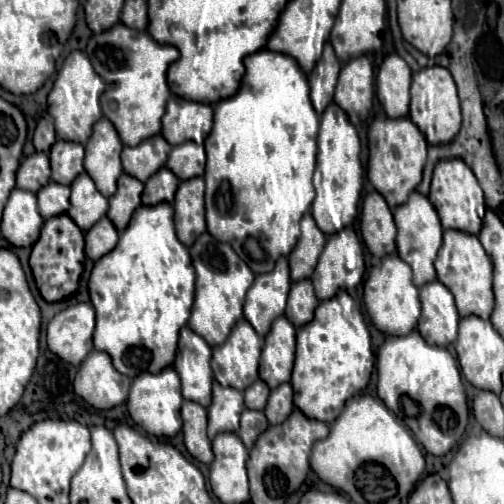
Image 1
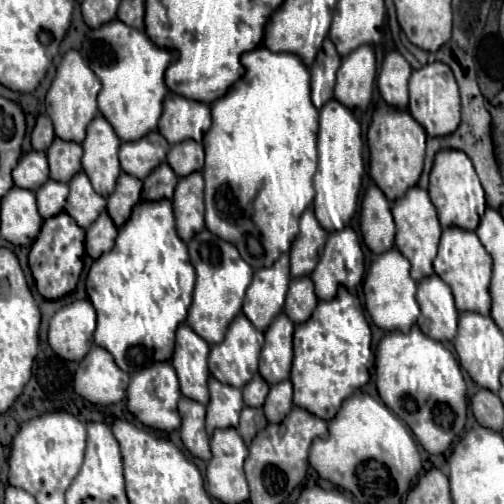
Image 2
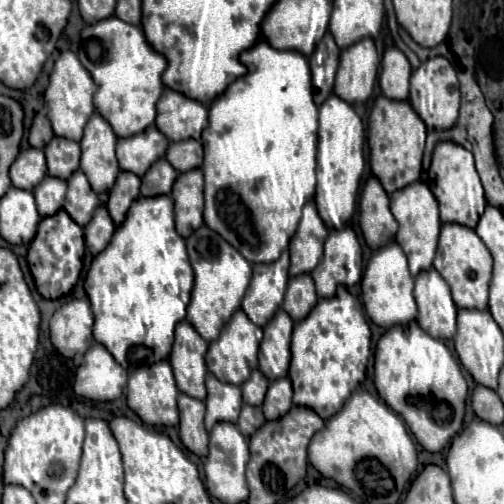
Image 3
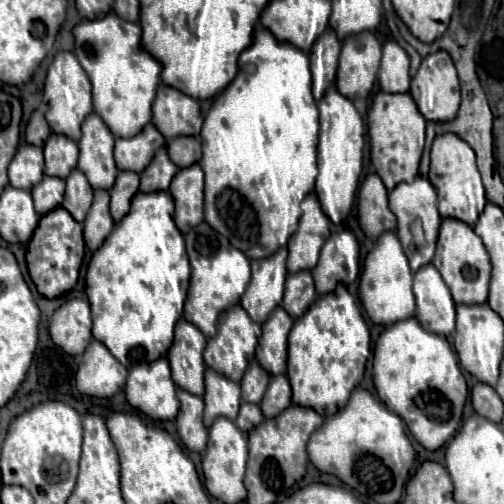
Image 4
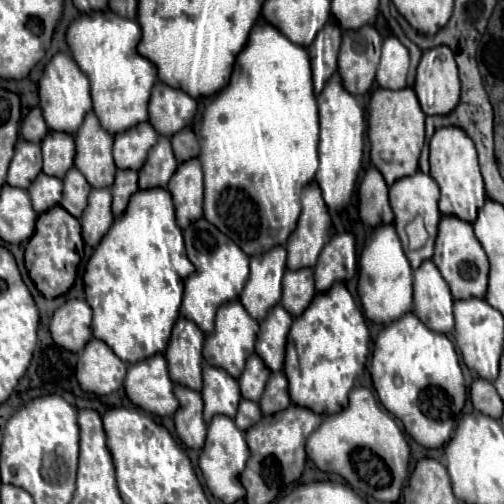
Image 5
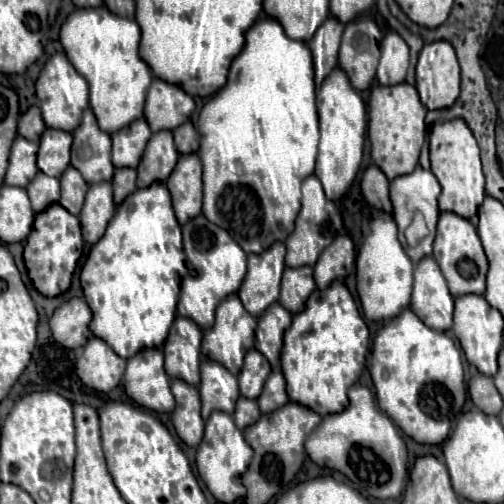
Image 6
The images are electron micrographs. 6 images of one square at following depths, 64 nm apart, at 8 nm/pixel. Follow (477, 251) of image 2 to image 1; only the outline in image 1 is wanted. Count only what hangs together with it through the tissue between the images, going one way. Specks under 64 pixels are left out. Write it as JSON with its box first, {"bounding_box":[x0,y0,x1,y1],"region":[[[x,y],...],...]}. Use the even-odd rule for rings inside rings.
{"bounding_box":[436,230,494,320],"region":[[[446,230],[444,242],[438,250],[436,258],[436,272],[438,280],[452,292],[456,300],[458,314],[462,318],[466,316],[480,316],[484,320],[490,318],[494,308],[494,294],[492,294],[492,262],[488,254],[484,252],[478,236],[468,236],[466,232]]]}

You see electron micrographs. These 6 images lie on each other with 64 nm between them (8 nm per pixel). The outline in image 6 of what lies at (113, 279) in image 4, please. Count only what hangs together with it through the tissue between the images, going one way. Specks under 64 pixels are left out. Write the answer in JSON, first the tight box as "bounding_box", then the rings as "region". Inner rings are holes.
{"bounding_box":[80,184,194,360],"region":[[[152,184],[152,188],[140,188],[120,204],[108,232],[92,246],[88,260],[82,266],[80,282],[84,298],[92,308],[92,334],[104,340],[120,358],[128,360],[142,350],[162,348],[168,330],[176,318],[176,304],[180,296],[180,282],[194,270],[188,266],[182,250],[182,232],[172,210],[170,192],[164,184]]]}

